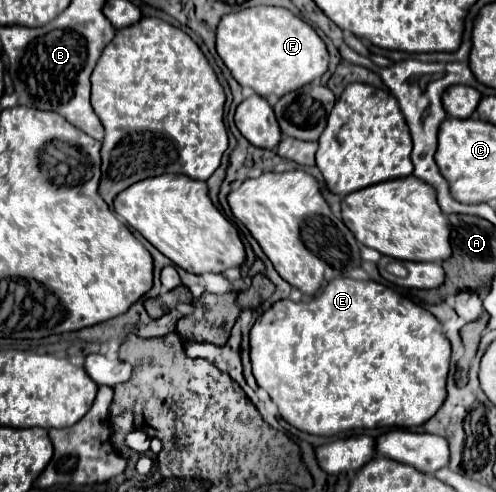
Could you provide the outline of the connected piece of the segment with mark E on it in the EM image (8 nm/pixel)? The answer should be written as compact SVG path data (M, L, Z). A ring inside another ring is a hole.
M337 277L337 279L329 281L327 287L317 297L303 299L299 303L293 303L289 299L281 299L277 303L273 303L273 307L269 307L263 315L257 317L257 321L249 333L249 361L251 361L251 369L253 369L253 377L255 377L257 385L269 393L271 401L279 407L281 417L289 425L293 425L299 431L305 431L311 435L323 435L323 437L331 437L339 431L357 428L405 427L407 429L407 427L423 425L427 419L431 419L437 413L437 409L445 401L445 379L447 379L447 371L449 371L449 355L451 355L451 347L443 335L441 323L429 311L425 311L423 307L397 295L393 289L389 289L381 283L355 281L349 277Z

